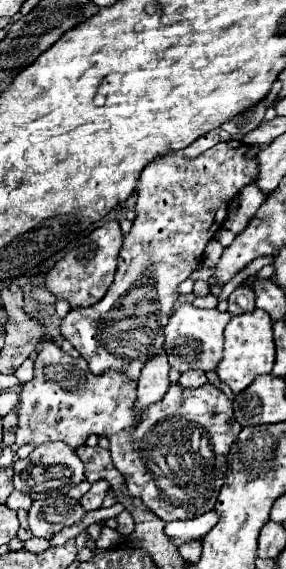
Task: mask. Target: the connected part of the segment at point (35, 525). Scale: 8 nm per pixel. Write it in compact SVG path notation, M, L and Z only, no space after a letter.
M68 496L36 500L28 510L30 530L40 538L52 538L62 528L78 522L82 516L84 508L78 504L78 500Z

